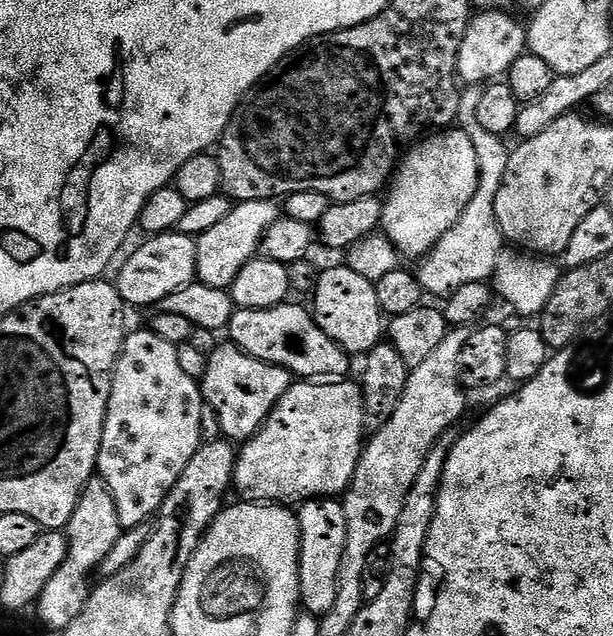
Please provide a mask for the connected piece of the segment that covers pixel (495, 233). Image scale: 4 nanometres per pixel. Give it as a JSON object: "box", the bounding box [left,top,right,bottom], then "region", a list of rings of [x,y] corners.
{"box":[416,84,511,300],"region":[[[469,84],[461,90],[456,121],[456,125],[471,136],[471,144],[475,144],[479,168],[475,196],[468,198],[460,207],[455,224],[420,259],[421,270],[416,271],[422,291],[426,295],[434,294],[438,300],[450,298],[459,292],[459,288],[463,288],[463,284],[489,282],[503,249],[501,229],[495,220],[495,196],[499,196],[499,184],[503,184],[503,172],[507,172],[511,150],[508,145],[505,147],[506,139],[502,135],[487,132],[487,128],[479,125],[477,109],[484,91],[485,86],[481,84]]]}

